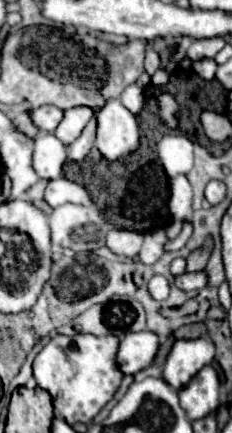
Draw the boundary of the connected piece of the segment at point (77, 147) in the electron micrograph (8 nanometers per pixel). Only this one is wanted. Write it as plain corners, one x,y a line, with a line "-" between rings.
92,118
84,128
84,132
80,134
80,138
68,146
68,160
74,160
74,162
84,160
90,148
94,146
94,138
96,138
96,118

